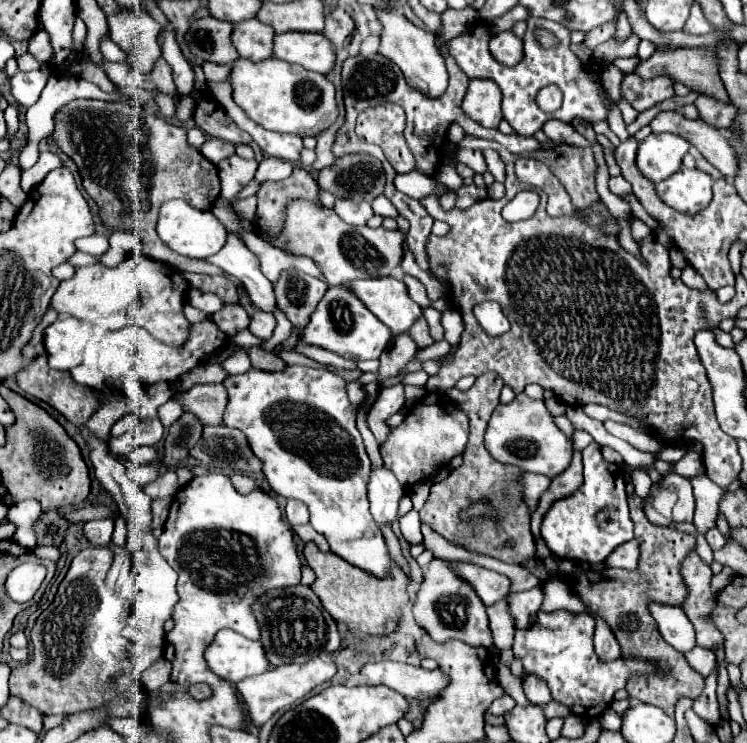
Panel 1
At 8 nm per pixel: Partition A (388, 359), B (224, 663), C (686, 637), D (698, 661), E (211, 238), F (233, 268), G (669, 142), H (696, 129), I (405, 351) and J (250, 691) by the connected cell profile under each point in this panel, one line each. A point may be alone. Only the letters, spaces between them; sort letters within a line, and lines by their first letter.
A I
B
C
D
E
F
G
H
J

